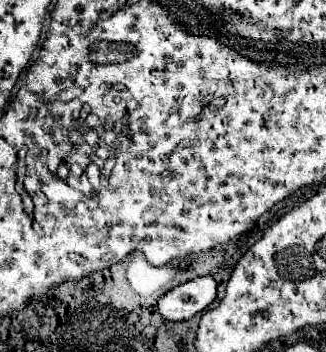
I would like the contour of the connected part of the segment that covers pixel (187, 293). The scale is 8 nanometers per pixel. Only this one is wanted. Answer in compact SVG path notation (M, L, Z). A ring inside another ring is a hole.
M195 277L183 285L167 291L157 307L167 321L185 321L195 313L207 309L217 297L217 283L213 277Z

